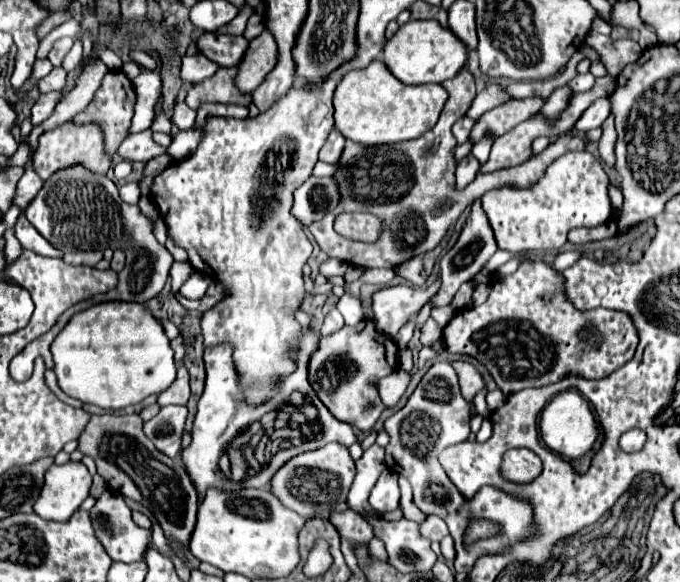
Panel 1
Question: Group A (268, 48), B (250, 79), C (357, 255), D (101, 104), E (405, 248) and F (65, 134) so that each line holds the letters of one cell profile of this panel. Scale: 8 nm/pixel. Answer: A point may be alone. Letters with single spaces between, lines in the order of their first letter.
A B
C E
D
F

